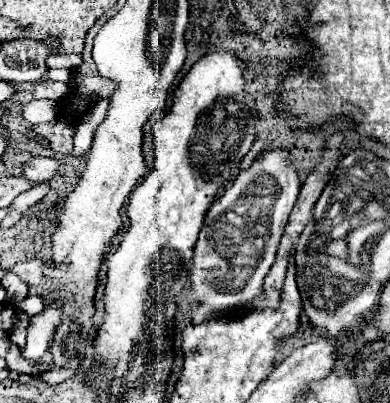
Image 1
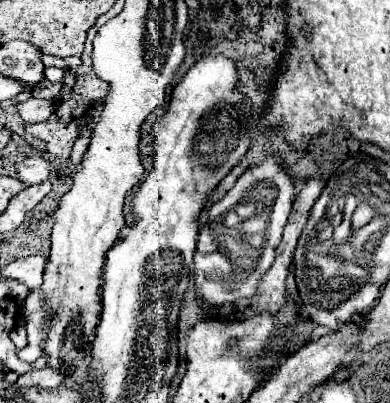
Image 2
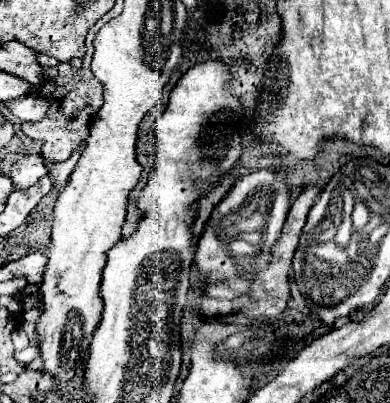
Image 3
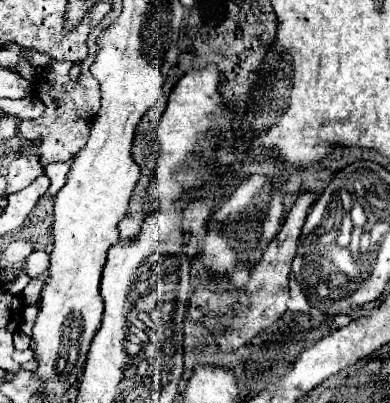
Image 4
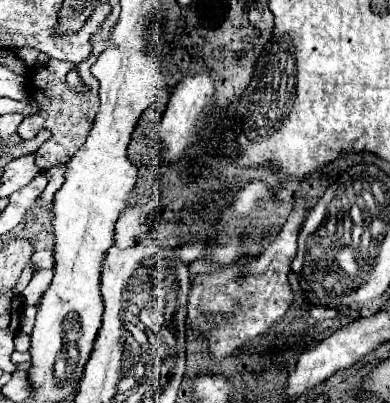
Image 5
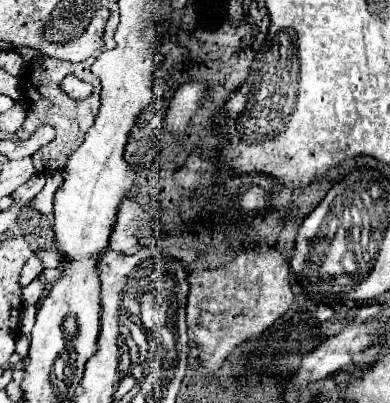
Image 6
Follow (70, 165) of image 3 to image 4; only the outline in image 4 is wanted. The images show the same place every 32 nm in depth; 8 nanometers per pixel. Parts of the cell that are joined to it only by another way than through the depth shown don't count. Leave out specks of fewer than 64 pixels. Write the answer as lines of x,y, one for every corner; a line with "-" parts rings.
74,158
66,162
58,162
49,164
45,170
46,175
50,179
50,187
46,192
47,196
55,195
62,186
66,183
66,174
70,170
70,166
72,166
72,162
74,162

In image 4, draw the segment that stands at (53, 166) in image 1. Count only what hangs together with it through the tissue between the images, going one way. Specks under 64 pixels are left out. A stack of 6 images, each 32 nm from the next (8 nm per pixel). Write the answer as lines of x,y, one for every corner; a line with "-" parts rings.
30,154
30,156
22,156
18,160
14,160
8,166
8,174
6,174
6,188
4,194
12,194
18,192
22,188
26,188
30,182
34,182
40,174
44,174
44,168
40,168
38,164
38,156

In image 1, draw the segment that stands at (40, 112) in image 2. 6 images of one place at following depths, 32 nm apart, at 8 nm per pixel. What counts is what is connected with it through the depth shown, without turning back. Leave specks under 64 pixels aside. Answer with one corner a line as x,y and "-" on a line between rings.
30,100
22,106
22,116
30,124
46,124
58,114
54,100

